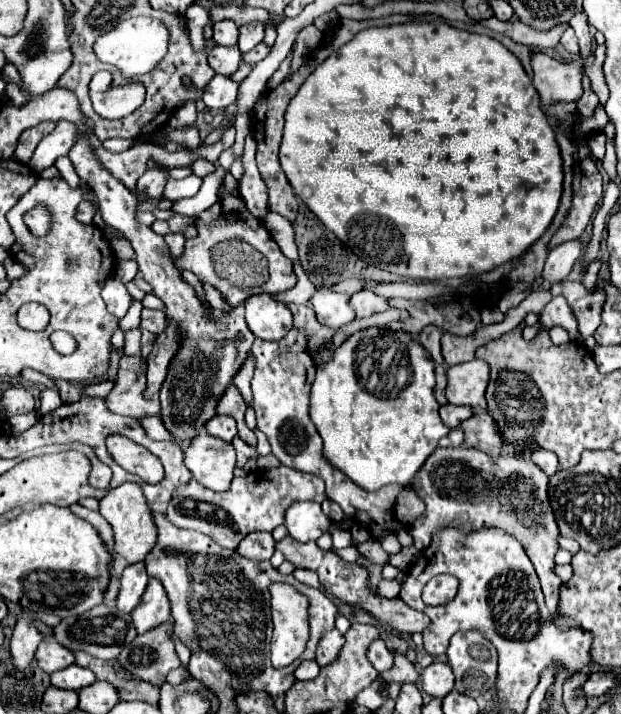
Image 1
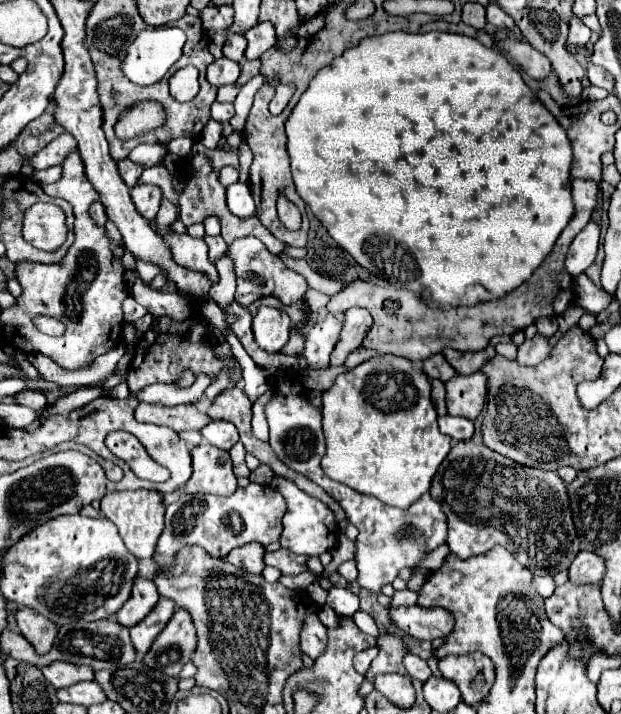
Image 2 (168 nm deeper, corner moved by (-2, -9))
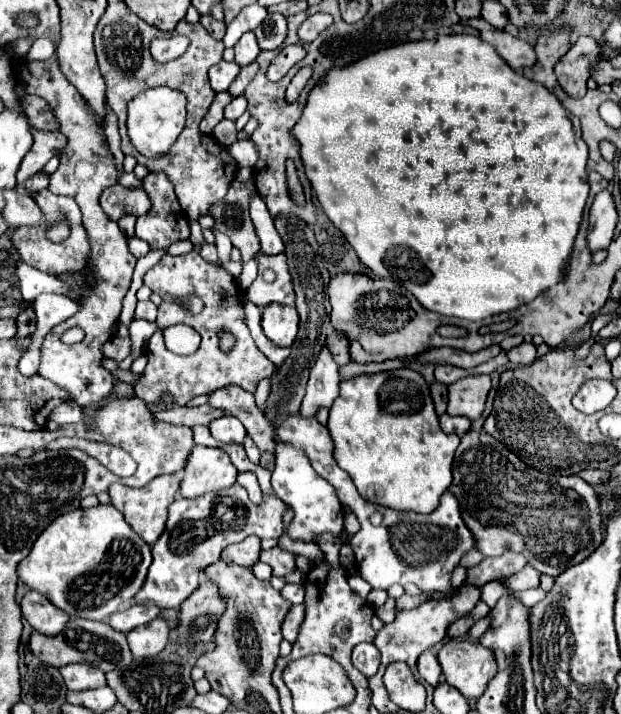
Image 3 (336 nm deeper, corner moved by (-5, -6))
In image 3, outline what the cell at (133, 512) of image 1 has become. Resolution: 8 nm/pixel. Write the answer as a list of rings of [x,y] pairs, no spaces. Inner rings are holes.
[[[163,475],[163,477],[155,477],[155,481],[147,483],[141,489],[129,489],[121,483],[113,483],[109,487],[109,495],[111,495],[111,505],[125,515],[125,521],[131,525],[131,529],[135,529],[135,533],[139,533],[143,541],[153,545],[165,529],[167,511],[169,505],[175,501],[177,489],[179,489],[179,475]]]

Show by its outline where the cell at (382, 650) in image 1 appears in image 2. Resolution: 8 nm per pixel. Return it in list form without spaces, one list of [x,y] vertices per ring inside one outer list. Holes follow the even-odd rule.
[[[372,646],[372,648],[362,650],[362,652],[358,652],[358,654],[354,656],[354,668],[356,668],[358,674],[366,674],[366,668],[368,668],[370,662],[376,658],[376,652],[378,652],[378,648]]]

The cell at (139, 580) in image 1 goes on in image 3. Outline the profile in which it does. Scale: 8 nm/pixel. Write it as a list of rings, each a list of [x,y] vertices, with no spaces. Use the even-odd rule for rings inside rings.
[[[133,605],[129,609],[113,613],[111,615],[111,627],[117,631],[123,631],[123,633],[129,633],[131,629],[145,625],[155,617],[159,617],[157,605]]]

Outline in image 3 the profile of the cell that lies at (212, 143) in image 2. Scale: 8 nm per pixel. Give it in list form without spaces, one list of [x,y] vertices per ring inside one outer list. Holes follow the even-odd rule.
[[[223,119],[219,121],[219,125],[215,125],[213,133],[211,133],[223,147],[231,145],[233,141],[237,141],[237,129],[235,129],[235,123],[229,121],[229,119]]]

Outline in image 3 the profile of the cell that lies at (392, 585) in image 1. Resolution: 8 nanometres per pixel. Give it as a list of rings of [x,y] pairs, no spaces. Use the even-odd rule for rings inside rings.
[[[372,589],[367,597],[367,602],[374,609],[381,607],[388,598],[388,593],[382,589]]]

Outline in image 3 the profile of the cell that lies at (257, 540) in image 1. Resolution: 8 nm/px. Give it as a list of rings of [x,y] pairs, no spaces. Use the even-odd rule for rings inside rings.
[[[247,537],[245,541],[241,541],[237,545],[229,545],[221,553],[221,559],[227,563],[243,565],[243,567],[253,567],[259,561],[259,553],[261,553],[259,537]]]

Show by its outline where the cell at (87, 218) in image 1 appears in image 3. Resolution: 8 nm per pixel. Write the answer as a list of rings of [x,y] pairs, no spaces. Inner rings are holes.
[[[113,185],[103,191],[99,203],[107,217],[117,221],[121,215],[131,214],[135,217],[149,213],[151,201],[147,203],[147,193],[141,189],[123,189],[121,185]]]

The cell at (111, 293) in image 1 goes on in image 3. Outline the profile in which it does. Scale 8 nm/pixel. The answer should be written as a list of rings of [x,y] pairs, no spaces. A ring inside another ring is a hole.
[[[137,301],[137,309],[135,309],[135,319],[147,319],[147,321],[155,321],[157,317],[157,307],[151,301]]]

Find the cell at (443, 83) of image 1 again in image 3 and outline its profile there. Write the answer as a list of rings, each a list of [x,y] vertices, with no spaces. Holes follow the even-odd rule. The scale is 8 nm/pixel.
[[[439,35],[435,39],[407,41],[403,45],[393,45],[391,49],[371,53],[371,57],[363,57],[363,61],[331,69],[331,73],[327,73],[327,77],[323,77],[323,81],[311,89],[303,115],[291,129],[291,135],[301,145],[299,153],[305,167],[305,177],[309,179],[325,215],[345,235],[361,263],[379,277],[403,285],[425,309],[467,321],[481,321],[485,317],[531,303],[541,291],[553,287],[563,277],[561,269],[571,255],[573,239],[577,235],[589,195],[585,171],[587,145],[581,139],[579,121],[571,121],[565,107],[549,89],[543,89],[543,85],[517,75],[481,37]]]

